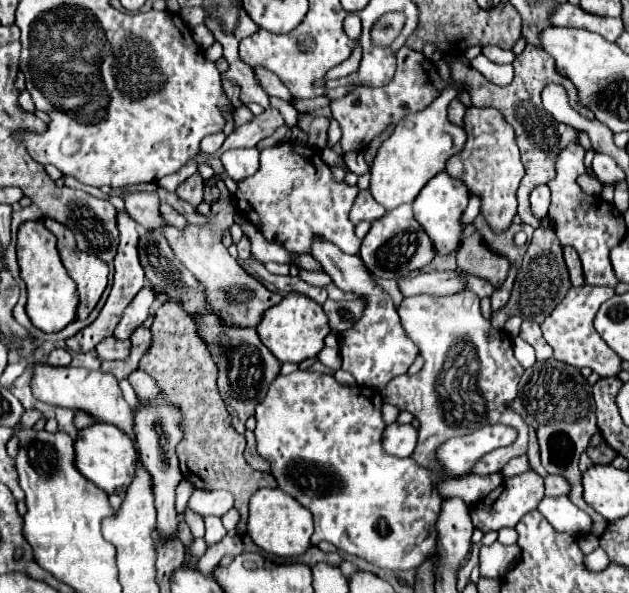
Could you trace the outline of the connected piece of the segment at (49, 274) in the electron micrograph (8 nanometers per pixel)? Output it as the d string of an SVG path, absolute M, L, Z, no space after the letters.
M27 221L19 227L19 241L17 241L17 263L19 263L19 275L27 285L27 315L31 323L43 331L43 333L57 333L65 325L69 325L75 319L77 313L77 285L67 275L57 247L55 237L49 229L45 229L43 221Z

